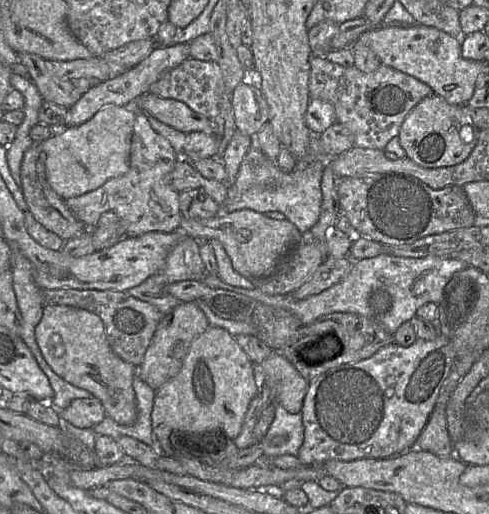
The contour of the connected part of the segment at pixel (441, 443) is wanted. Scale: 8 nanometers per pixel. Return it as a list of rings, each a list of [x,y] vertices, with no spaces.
[[[436,402],[427,424],[416,442],[416,447],[440,457],[454,455],[454,443],[447,428],[446,406],[438,406]]]

